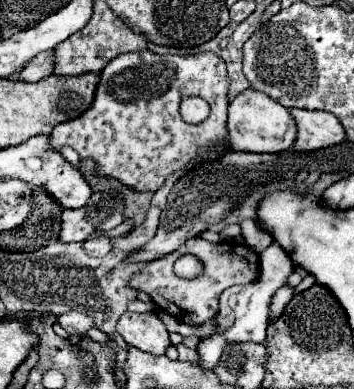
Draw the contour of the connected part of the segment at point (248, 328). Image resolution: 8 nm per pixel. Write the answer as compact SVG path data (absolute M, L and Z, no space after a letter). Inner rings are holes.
M274 242L272 246L268 246L260 254L260 278L258 280L254 280L252 284L244 284L244 286L232 286L232 288L222 292L218 325L214 336L202 338L200 346L198 346L200 366L204 370L212 370L216 366L216 362L220 361L228 343L248 342L248 340L264 342L266 328L268 328L270 298L274 296L274 292L278 288L282 288L286 284L286 278L288 278L290 272L294 272L292 260L288 260L288 254Z

